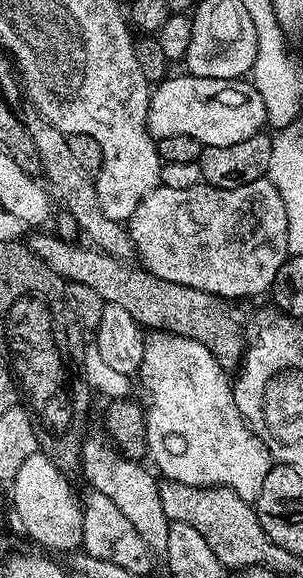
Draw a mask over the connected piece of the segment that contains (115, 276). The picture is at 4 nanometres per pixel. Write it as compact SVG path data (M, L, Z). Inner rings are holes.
M32 232L26 238L28 249L65 282L86 284L86 288L94 288L98 296L106 304L118 304L118 308L126 308L135 322L141 327L151 328L156 332L180 334L183 338L195 338L202 343L218 360L218 364L226 372L239 367L246 349L246 334L240 331L240 322L232 315L227 301L207 294L198 288L186 288L182 284L174 284L170 280L162 280L149 270L125 264L121 259L103 254L101 250L89 248L87 245L74 246L55 233Z

